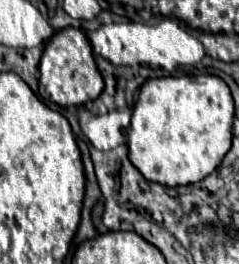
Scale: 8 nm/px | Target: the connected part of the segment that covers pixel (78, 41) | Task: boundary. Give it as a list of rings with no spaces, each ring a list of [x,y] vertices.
[[[63,28],[45,44],[39,62],[39,94],[59,106],[81,106],[95,100],[103,90],[103,78],[97,70],[89,38],[79,28]]]

